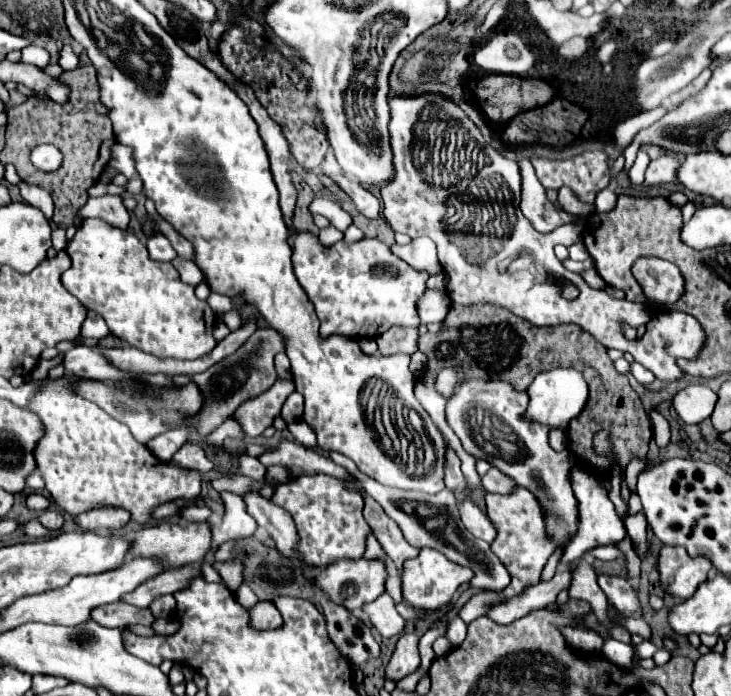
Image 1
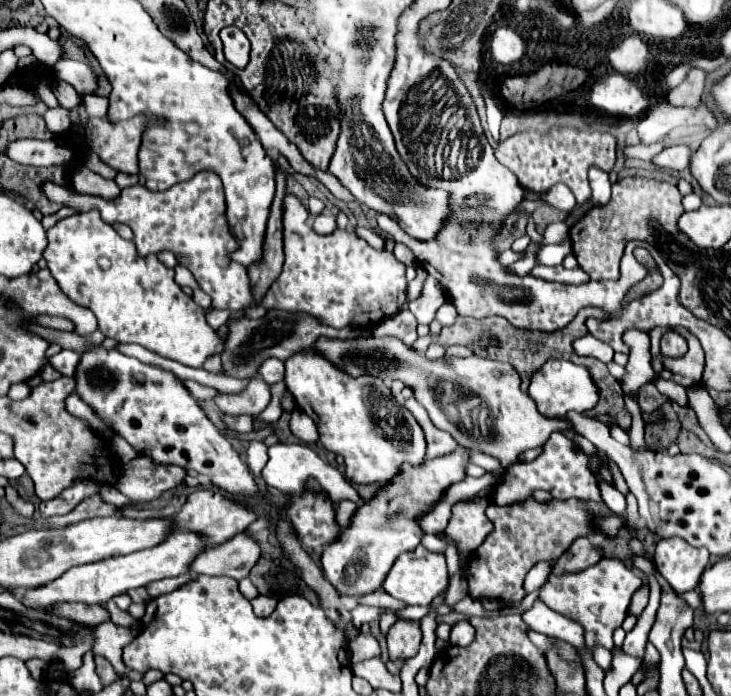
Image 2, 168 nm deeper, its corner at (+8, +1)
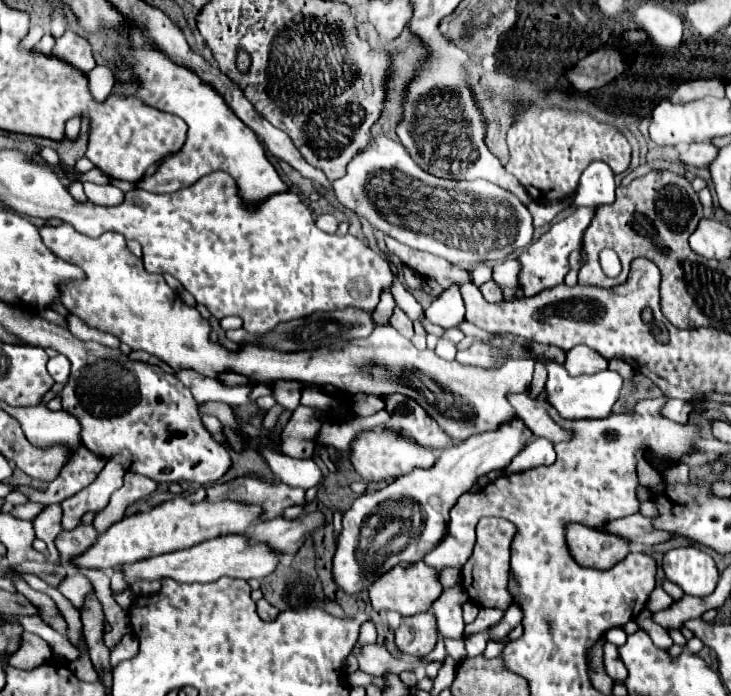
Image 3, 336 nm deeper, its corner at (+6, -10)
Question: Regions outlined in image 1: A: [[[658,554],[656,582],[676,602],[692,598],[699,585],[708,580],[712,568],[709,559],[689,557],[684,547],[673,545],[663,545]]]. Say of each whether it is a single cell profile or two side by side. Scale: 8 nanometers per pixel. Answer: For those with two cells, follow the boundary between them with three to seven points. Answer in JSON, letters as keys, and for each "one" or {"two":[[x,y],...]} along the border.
{"A":"one"}

